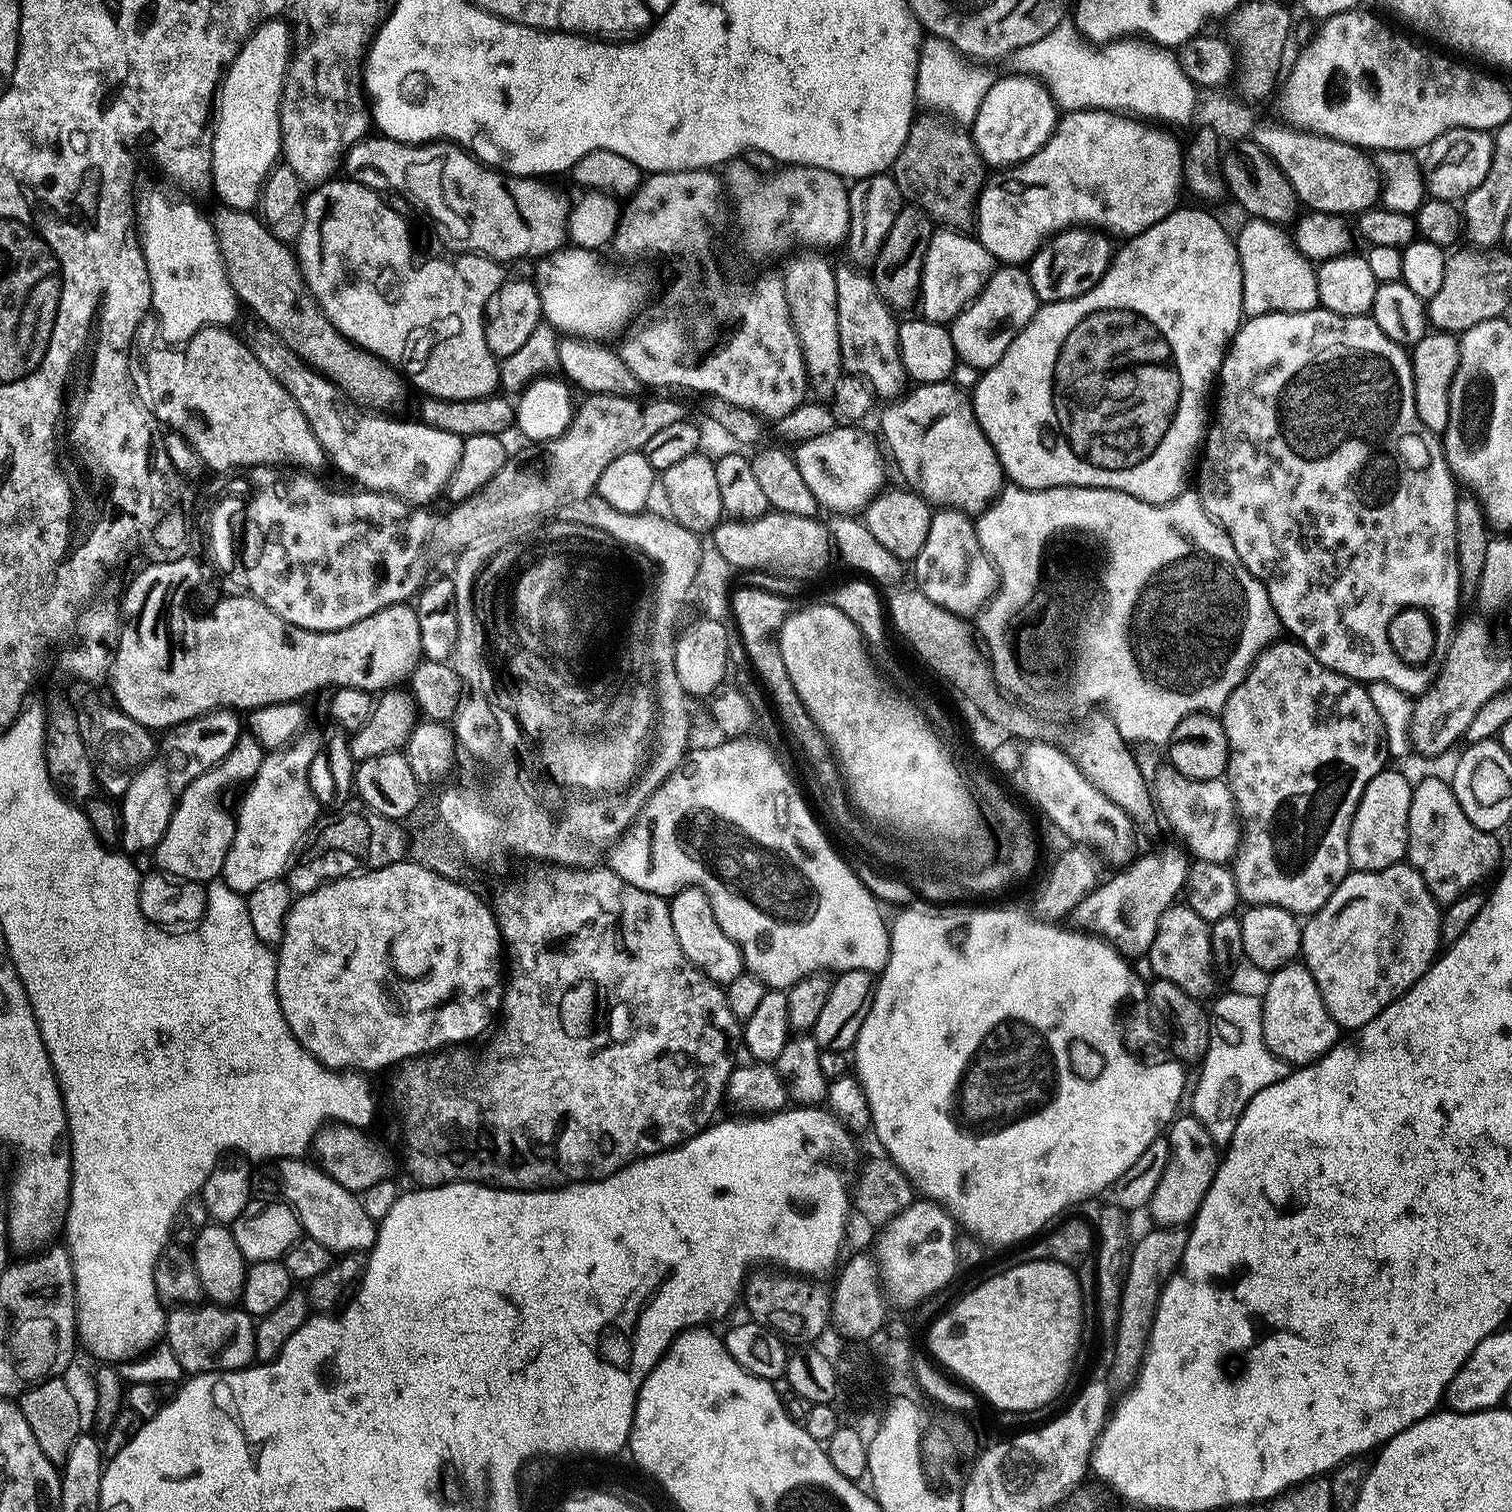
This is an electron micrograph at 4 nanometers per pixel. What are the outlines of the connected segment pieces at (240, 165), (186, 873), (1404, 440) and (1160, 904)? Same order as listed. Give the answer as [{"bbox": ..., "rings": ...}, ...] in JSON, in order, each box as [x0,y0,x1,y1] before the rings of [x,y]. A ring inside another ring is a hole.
[{"bbox":[212,19,291,211],"rings":[[[285,19],[264,21],[241,45],[240,52],[222,78],[218,92],[218,120],[212,133],[212,188],[228,208],[251,211],[258,203],[263,185],[279,161],[281,149],[280,104],[284,99],[288,65],[291,63],[290,28]]]},{"bbox":[154,734,266,882],"rings":[[[240,734],[236,744],[208,771],[193,775],[193,780],[179,793],[169,826],[154,849],[155,866],[177,881],[212,882],[224,871],[226,854],[234,842],[236,816],[224,809],[220,795],[231,784],[251,781],[262,766],[266,750],[251,734]]]},{"bbox":[1198,306,1462,694],"rings":[[[1317,306],[1305,312],[1271,312],[1261,316],[1253,316],[1241,323],[1239,330],[1236,331],[1236,337],[1232,339],[1232,343],[1228,345],[1228,351],[1224,353],[1224,363],[1220,365],[1218,373],[1218,388],[1219,384],[1220,393],[1216,396],[1216,417],[1213,420],[1211,417],[1210,427],[1206,432],[1206,443],[1203,445],[1202,455],[1198,460],[1198,468],[1200,464],[1200,485],[1198,485],[1200,501],[1204,509],[1226,530],[1230,542],[1234,542],[1234,550],[1238,550],[1238,558],[1242,558],[1242,566],[1246,566],[1246,570],[1250,570],[1250,574],[1254,574],[1254,578],[1258,578],[1264,585],[1266,594],[1276,611],[1276,616],[1280,619],[1283,631],[1289,637],[1295,638],[1303,648],[1310,650],[1310,654],[1314,654],[1314,658],[1318,658],[1318,662],[1322,662],[1322,666],[1326,666],[1343,676],[1348,676],[1352,680],[1361,682],[1381,680],[1407,694],[1427,692],[1433,684],[1437,683],[1440,670],[1444,666],[1444,660],[1448,656],[1448,645],[1450,643],[1448,633],[1455,633],[1458,627],[1456,615],[1460,612],[1460,596],[1462,597],[1460,566],[1456,553],[1456,498],[1458,489],[1456,489],[1457,481],[1452,475],[1452,469],[1448,467],[1448,459],[1444,457],[1444,445],[1441,437],[1437,433],[1431,432],[1426,426],[1422,426],[1422,418],[1418,418],[1418,410],[1414,406],[1414,382],[1412,381],[1412,361],[1409,353],[1401,345],[1388,338],[1386,334],[1382,334],[1382,330],[1376,325],[1376,321],[1368,314],[1343,316],[1337,312],[1331,312],[1330,309],[1323,306]],[[1404,624],[1408,628],[1436,628],[1440,626],[1446,628],[1449,632],[1446,634],[1442,628],[1434,629],[1428,636],[1428,644],[1419,648],[1416,644],[1404,644]]]},{"bbox":[1074,847,1190,958],"rings":[[[1183,847],[1138,856],[1125,872],[1101,883],[1074,909],[1077,929],[1107,940],[1125,958],[1148,955],[1162,914],[1177,903],[1179,896],[1176,895],[1185,891],[1190,867],[1189,853]]]}]

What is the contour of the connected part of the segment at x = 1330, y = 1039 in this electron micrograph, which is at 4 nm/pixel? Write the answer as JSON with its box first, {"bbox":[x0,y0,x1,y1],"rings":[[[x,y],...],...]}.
{"bbox":[1262,962,1342,1066],"rings":[[[1302,962],[1287,964],[1267,980],[1268,989],[1262,992],[1262,1034],[1269,1050],[1290,1066],[1312,1064],[1325,1056],[1341,1039],[1342,1029],[1330,1018],[1330,1010],[1326,1010],[1326,1002],[1322,1002],[1322,994],[1307,966]]]}

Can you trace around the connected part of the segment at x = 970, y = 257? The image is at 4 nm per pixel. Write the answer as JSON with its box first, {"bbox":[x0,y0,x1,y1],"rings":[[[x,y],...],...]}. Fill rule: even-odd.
{"bbox":[919,230,994,325],"rings":[[[960,230],[933,231],[920,279],[919,315],[935,324],[951,325],[956,315],[984,288],[993,270],[994,257],[980,245],[975,235]]]}

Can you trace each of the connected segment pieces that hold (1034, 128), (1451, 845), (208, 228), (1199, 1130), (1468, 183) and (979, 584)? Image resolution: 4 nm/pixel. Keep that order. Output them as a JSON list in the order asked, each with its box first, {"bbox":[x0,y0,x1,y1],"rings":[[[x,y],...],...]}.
[{"bbox":[970,74,1058,166],"rings":[[[1032,74],[1020,76],[1004,76],[997,84],[987,85],[982,102],[978,106],[978,114],[970,125],[972,141],[988,166],[1011,166],[1029,160],[1052,137],[1058,123],[1058,105],[1053,99],[1048,85]]]},{"bbox":[1406,776,1500,904],"rings":[[[1428,776],[1415,781],[1410,798],[1406,860],[1420,871],[1437,904],[1452,904],[1463,892],[1473,891],[1483,876],[1491,874],[1500,858],[1500,844],[1496,839],[1493,833],[1483,832],[1466,818],[1466,810],[1462,810],[1447,779]]]},{"bbox":[134,192,237,346],"rings":[[[148,192],[139,197],[134,208],[134,216],[138,221],[138,239],[144,250],[144,261],[148,267],[147,287],[152,287],[150,308],[156,311],[162,329],[168,331],[164,340],[168,346],[180,346],[187,342],[202,328],[219,328],[230,326],[235,320],[237,298],[236,291],[224,273],[224,260],[220,256],[220,241],[216,239],[216,231],[212,228],[211,219],[203,216],[188,200],[171,200],[160,192]]]},{"bbox":[1147,1114,1218,1228],"rings":[[[1191,1114],[1177,1115],[1166,1129],[1166,1139],[1170,1146],[1170,1158],[1166,1162],[1166,1170],[1162,1170],[1158,1190],[1154,1190],[1147,1211],[1152,1212],[1155,1223],[1161,1228],[1175,1224],[1188,1226],[1196,1219],[1196,1212],[1206,1198],[1206,1190],[1210,1190],[1210,1182],[1214,1182],[1218,1145],[1214,1138],[1210,1138],[1206,1126],[1202,1126],[1202,1122]]]},{"bbox":[1422,128,1493,202],"rings":[[[1454,128],[1429,144],[1426,149],[1428,157],[1422,161],[1427,195],[1451,202],[1463,201],[1470,190],[1484,181],[1490,171],[1492,138],[1493,133],[1482,128]]]},{"bbox":[914,506,998,618],"rings":[[[944,506],[941,508],[944,508],[941,512],[939,512],[939,510],[933,511],[932,521],[930,522],[930,534],[926,534],[926,546],[922,546],[922,550],[918,553],[914,561],[917,580],[915,580],[915,583],[918,585],[920,592],[926,594],[926,598],[930,598],[930,602],[942,606],[948,612],[955,612],[956,615],[961,618],[968,618],[968,615],[970,615],[971,612],[973,612],[973,614],[979,613],[984,605],[987,604],[989,600],[993,599],[994,593],[998,587],[998,573],[996,565],[993,564],[992,560],[988,557],[987,552],[984,551],[984,547],[980,544],[973,517],[969,515],[969,513],[963,512],[955,506]]]}]

